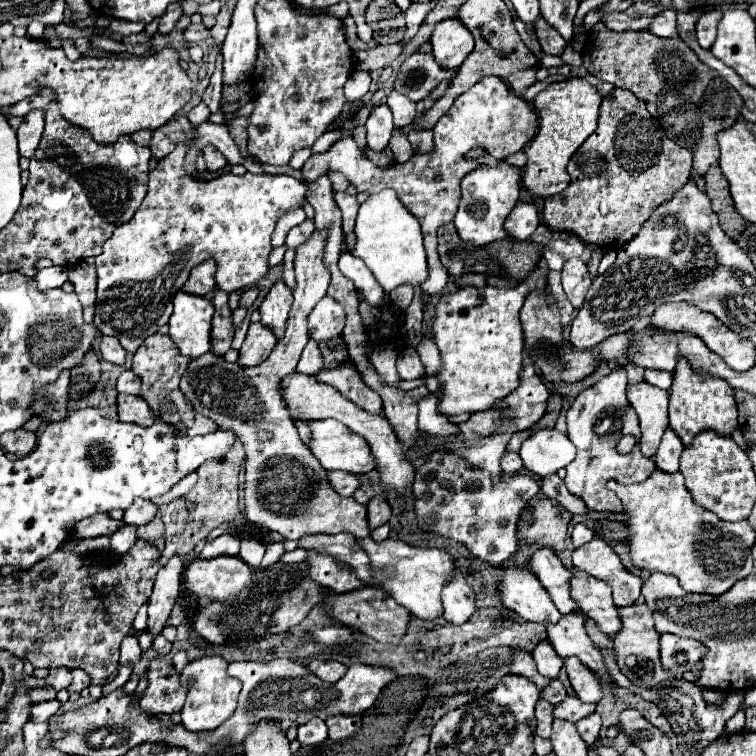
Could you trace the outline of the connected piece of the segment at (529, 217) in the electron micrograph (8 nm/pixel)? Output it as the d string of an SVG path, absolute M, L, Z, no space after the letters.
M519 204L505 222L505 232L515 240L527 240L539 226L539 216L533 204Z

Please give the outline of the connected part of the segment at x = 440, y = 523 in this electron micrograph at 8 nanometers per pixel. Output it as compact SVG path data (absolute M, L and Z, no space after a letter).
M435 450L417 470L413 482L417 526L453 542L461 542L467 550L497 568L519 550L517 524L521 512L539 492L539 484L525 474L503 474L497 482L481 468L471 468L461 456Z

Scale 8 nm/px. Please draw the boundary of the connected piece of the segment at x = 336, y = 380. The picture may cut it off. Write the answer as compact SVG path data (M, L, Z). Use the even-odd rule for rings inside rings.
M339 362L331 368L321 368L315 378L323 384L335 386L343 396L353 400L357 406L365 408L371 414L381 414L383 404L377 392L373 392L363 380L359 370L351 362Z

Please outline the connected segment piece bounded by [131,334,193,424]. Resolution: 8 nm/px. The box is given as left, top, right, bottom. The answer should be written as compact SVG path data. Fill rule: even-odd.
M153 334L153 336L145 338L145 342L135 352L133 362L131 362L131 370L135 370L137 376L141 378L141 384L143 384L141 396L149 402L149 406L153 408L153 412L157 416L159 416L159 404L173 400L177 412L181 412L181 420L185 420L185 424L191 424L193 422L193 408L189 406L185 396L181 396L181 390L179 390L179 380L185 372L187 362L189 362L189 358L181 356L181 352L177 350L177 346L173 344L173 340L169 336Z

